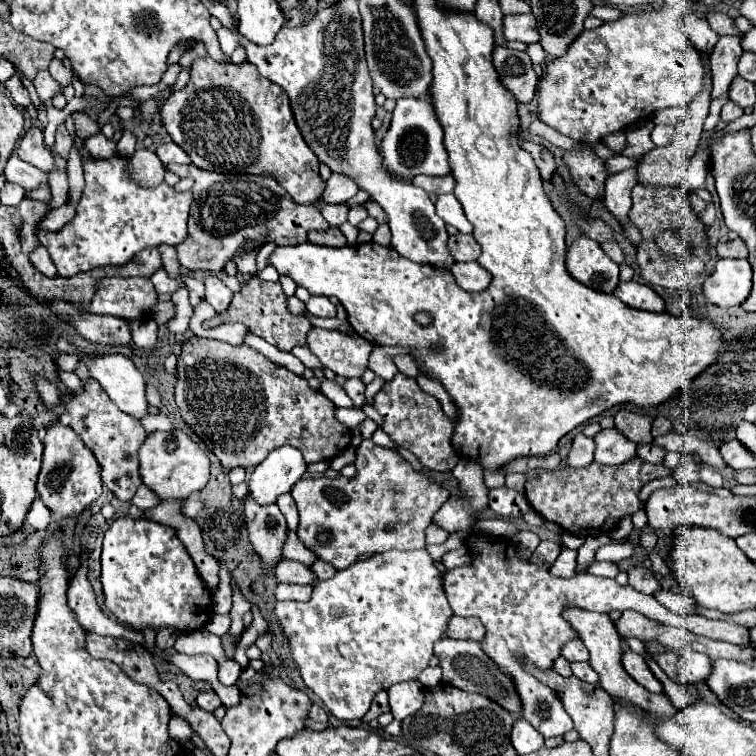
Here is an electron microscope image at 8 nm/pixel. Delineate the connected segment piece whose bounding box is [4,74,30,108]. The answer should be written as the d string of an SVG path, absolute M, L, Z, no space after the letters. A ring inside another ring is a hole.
M14 74L10 80L6 80L4 86L8 88L12 100L14 100L20 108L28 108L28 106L30 106L30 94L28 94L28 90L24 88L24 84L20 82L20 76L18 76L18 74Z

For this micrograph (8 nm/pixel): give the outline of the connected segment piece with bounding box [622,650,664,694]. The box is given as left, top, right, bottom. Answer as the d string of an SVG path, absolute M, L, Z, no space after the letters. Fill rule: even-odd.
M626 650L624 656L622 656L622 664L624 664L624 670L638 682L642 684L646 690L650 692L664 692L664 686L662 682L650 672L650 668L646 666L646 660L640 656L640 654L634 654L632 650Z

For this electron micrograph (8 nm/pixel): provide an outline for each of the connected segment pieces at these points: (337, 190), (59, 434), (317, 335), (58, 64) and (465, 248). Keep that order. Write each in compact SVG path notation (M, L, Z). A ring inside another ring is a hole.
M332 172L332 176L328 178L326 194L322 194L320 202L346 202L356 192L358 192L358 184L354 182L354 178L350 178L348 174Z
M60 420L52 422L44 436L44 458L42 470L38 474L38 492L48 510L60 518L80 514L102 494L100 464L96 456L92 454L90 448L82 444L78 434L74 434L70 426L60 424Z
M312 328L308 332L308 346L326 368L344 378L362 376L372 352L372 344L364 338L350 338L324 328Z
M52 60L52 64L50 64L50 68L48 68L48 72L52 74L52 78L62 86L62 88L66 88L66 86L70 86L72 84L72 70L70 68L66 68L64 64L62 64L62 60Z
M466 234L450 236L448 248L450 248L450 254L454 256L456 262L470 262L480 256L480 246L472 234L470 236L466 236Z

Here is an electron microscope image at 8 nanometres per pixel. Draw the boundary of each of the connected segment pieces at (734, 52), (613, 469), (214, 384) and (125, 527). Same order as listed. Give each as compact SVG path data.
M726 36L716 42L712 56L710 56L710 66L712 66L712 80L714 80L714 88L712 88L712 98L720 98L728 92L730 82L734 80L736 72L736 64L738 58L742 56L742 46L740 46L740 38L734 36Z
M638 456L618 466L606 466L598 462L592 462L584 468L562 466L554 472L544 472L528 480L526 498L532 504L532 508L546 520L562 526L566 532L574 536L588 538L604 532L610 534L626 516L632 516L638 510L642 510L642 486L654 478L664 478L672 474L674 470L666 464L648 464Z
M190 338L182 344L182 354L178 358L178 380L174 390L180 416L216 454L224 468L256 466L282 444L298 448L304 454L306 462L312 464L318 460L334 458L352 440L350 428L342 426L334 418L334 404L320 390L312 390L306 378L270 362L264 354L250 348L248 344L232 346L228 342L212 338Z
M116 518L110 528L104 532L104 548L102 548L102 576L104 588L104 604L118 618L118 622L132 626L138 632L154 628L156 632L162 628L174 628L180 632L196 632L202 630L212 614L212 590L206 586L198 568L184 544L178 538L178 532L170 526L146 520L146 518Z

